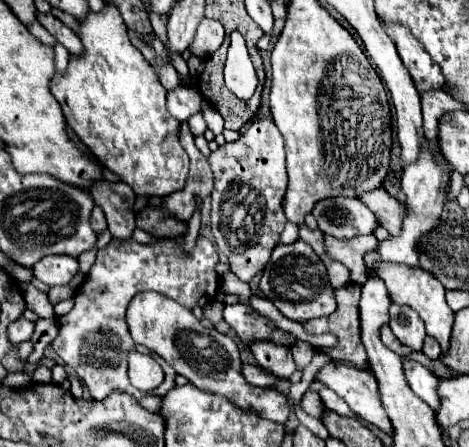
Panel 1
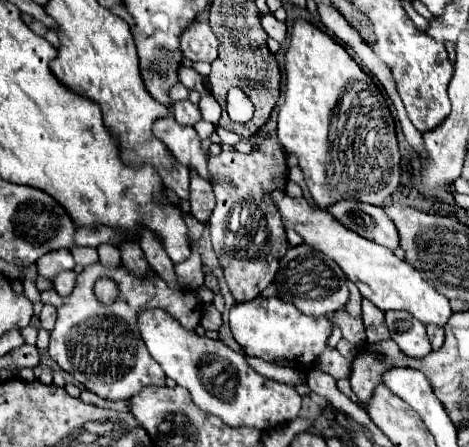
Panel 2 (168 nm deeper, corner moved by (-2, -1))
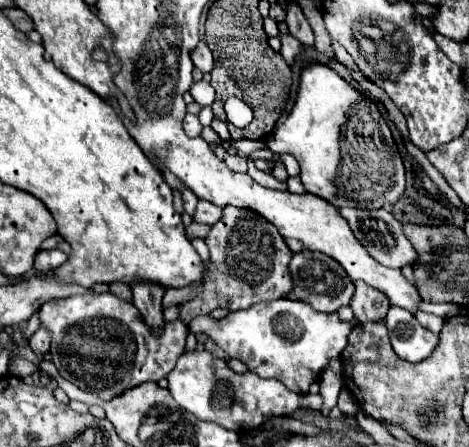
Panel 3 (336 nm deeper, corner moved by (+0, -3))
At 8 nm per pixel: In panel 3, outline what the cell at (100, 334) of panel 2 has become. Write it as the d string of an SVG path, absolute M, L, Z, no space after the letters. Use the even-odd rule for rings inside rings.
M94 290L46 302L40 308L40 320L52 332L50 354L62 378L102 400L112 400L142 382L164 378L184 352L188 336L182 320L164 322L162 332L156 336L134 302L122 300L112 292L96 294Z

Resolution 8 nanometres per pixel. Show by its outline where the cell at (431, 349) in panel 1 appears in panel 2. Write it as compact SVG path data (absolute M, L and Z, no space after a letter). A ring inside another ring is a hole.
M426 326L426 330L428 330L428 338L432 342L432 350L438 350L442 346L442 342L444 342L444 328L440 328L440 326Z

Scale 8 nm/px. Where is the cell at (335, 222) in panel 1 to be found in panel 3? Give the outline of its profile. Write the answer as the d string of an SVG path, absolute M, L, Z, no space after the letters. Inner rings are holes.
M340 208L340 216L350 224L354 236L364 244L366 250L370 250L370 256L376 258L380 264L390 266L390 268L402 268L404 264L412 264L416 260L416 252L408 238L402 232L402 224L386 210L360 210L360 208Z

